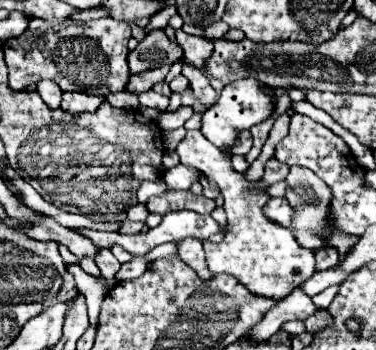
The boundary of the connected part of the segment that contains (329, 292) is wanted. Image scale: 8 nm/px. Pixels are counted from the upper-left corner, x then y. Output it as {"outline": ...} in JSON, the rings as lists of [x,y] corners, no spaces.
{"outline":[[[329,286],[329,288],[325,288],[321,294],[313,296],[313,304],[315,304],[319,310],[327,310],[337,292],[339,292],[339,286]]]}

